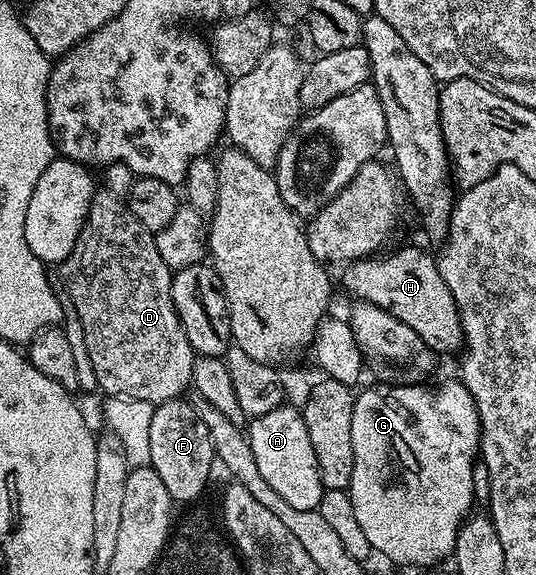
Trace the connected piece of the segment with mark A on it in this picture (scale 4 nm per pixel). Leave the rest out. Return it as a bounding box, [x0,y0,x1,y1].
[247,404,323,510]

